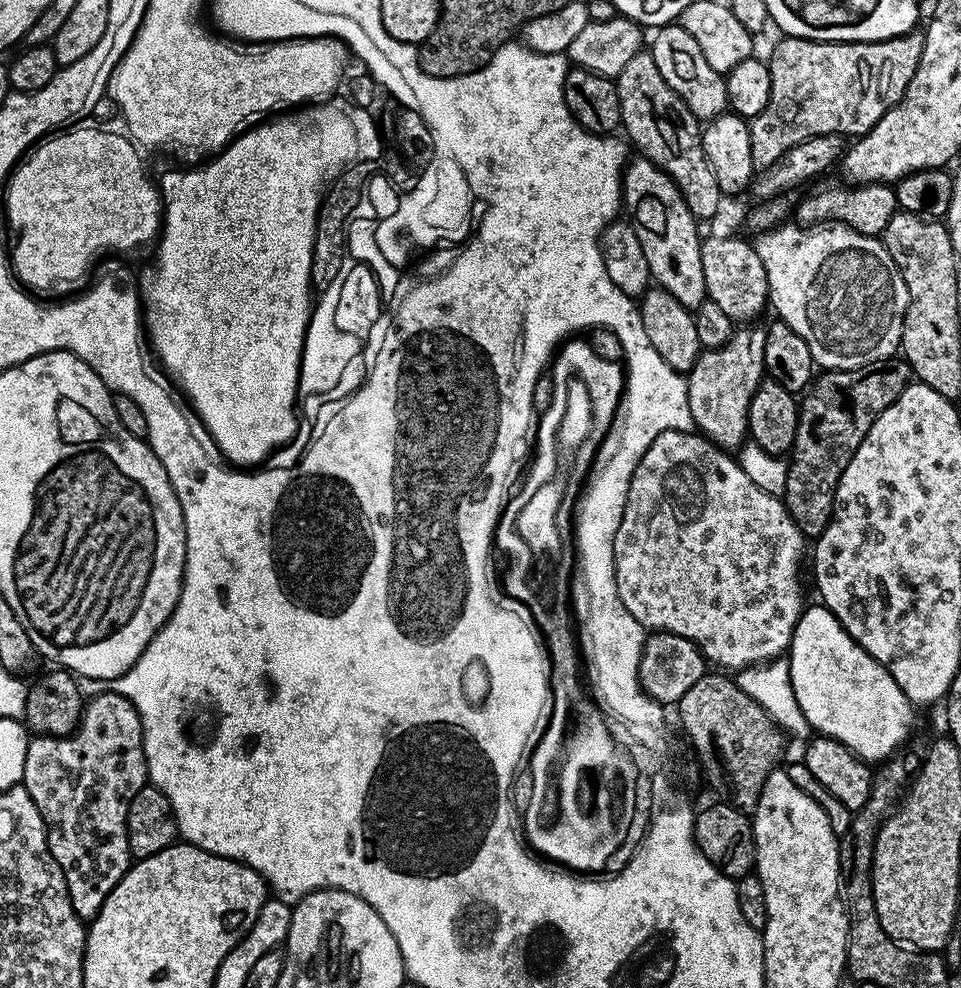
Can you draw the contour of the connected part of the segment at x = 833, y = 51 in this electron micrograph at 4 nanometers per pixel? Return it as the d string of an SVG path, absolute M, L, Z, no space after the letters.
M913 30L905 36L895 36L889 40L875 40L865 44L826 44L818 40L803 40L797 36L789 36L781 39L781 41L781 44L773 50L772 57L767 57L766 60L770 70L770 102L766 104L766 110L762 110L762 114L751 117L748 125L750 130L750 158L752 159L752 167L756 170L775 167L792 147L796 147L799 143L804 143L815 136L834 134L835 132L863 134L870 131L899 102L906 86L910 86L910 78L914 78L914 70L918 70L918 62L922 58L922 50L924 49L924 34L920 30Z

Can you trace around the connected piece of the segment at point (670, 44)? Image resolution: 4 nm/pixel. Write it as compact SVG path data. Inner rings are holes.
M679 22L655 29L653 36L656 37L653 40L651 37L650 51L654 63L657 64L666 84L686 102L687 108L695 114L697 120L707 122L723 115L728 108L727 81L720 72L710 66L710 62L706 62L702 50L698 50L698 42L694 42L694 38L686 34Z

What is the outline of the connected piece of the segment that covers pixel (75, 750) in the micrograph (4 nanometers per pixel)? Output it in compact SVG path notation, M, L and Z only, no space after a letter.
M105 690L101 696L93 700L91 697L85 703L84 715L71 736L36 734L29 739L22 786L42 814L48 833L48 848L64 871L70 902L85 922L94 919L110 890L118 886L130 867L133 855L128 848L128 807L134 794L145 787L147 780L148 763L144 757L140 715L136 707L117 692Z

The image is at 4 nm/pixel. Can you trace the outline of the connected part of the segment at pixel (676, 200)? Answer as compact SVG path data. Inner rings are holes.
M636 158L622 173L622 204L628 207L627 215L638 234L638 242L642 242L653 281L674 294L682 306L697 308L708 299L700 249L702 233L696 229L698 221L686 206L678 186L654 161Z

